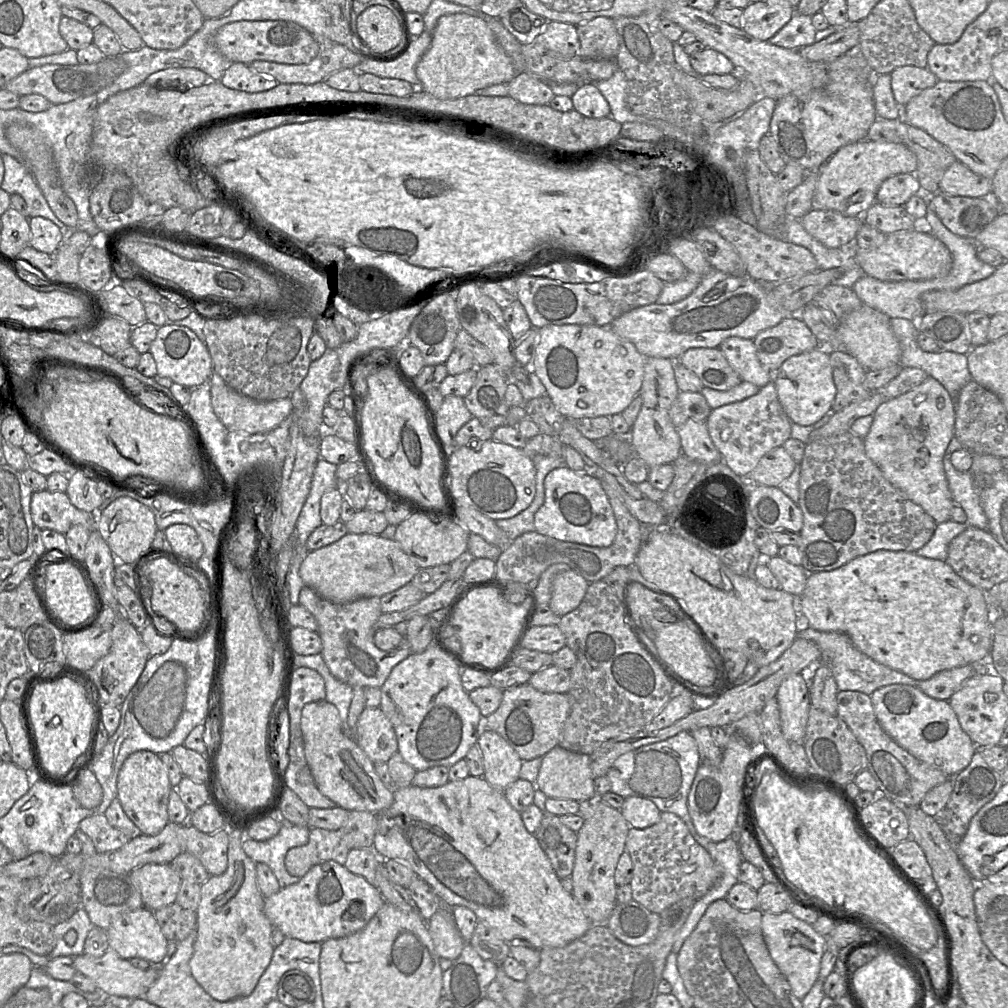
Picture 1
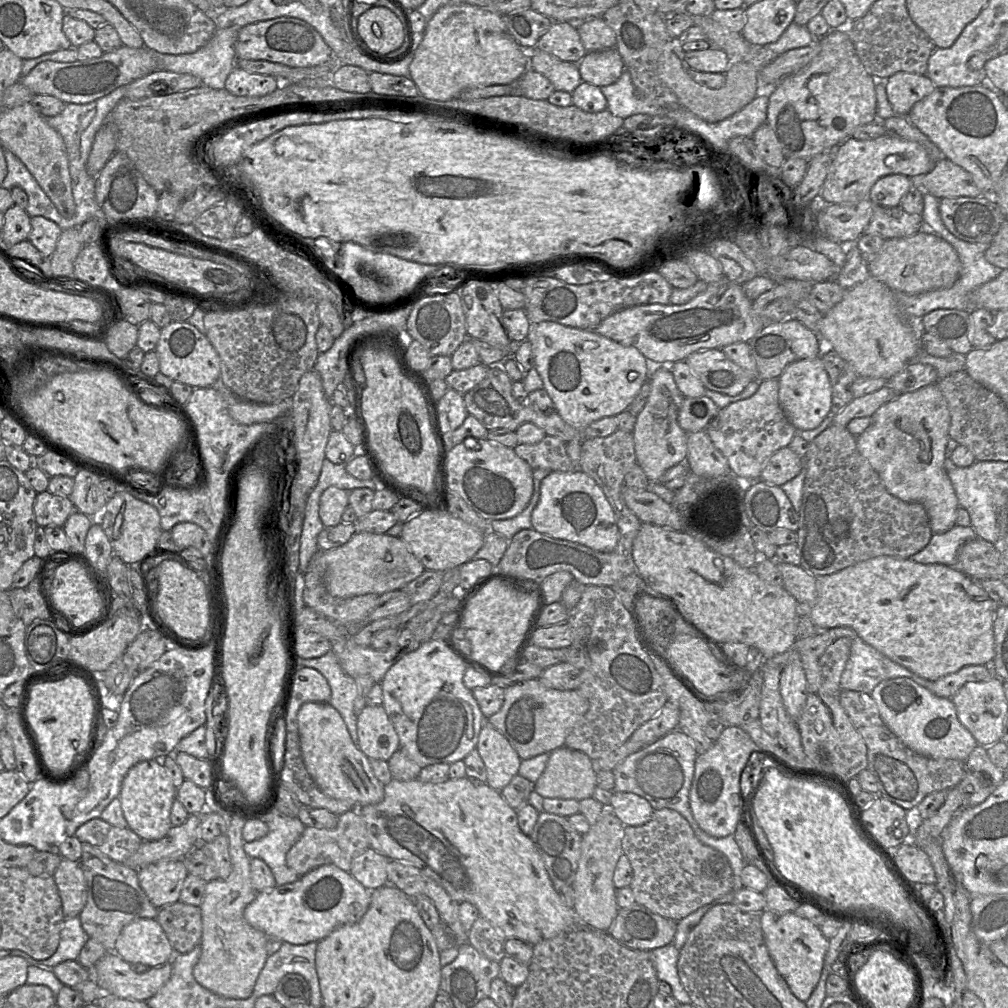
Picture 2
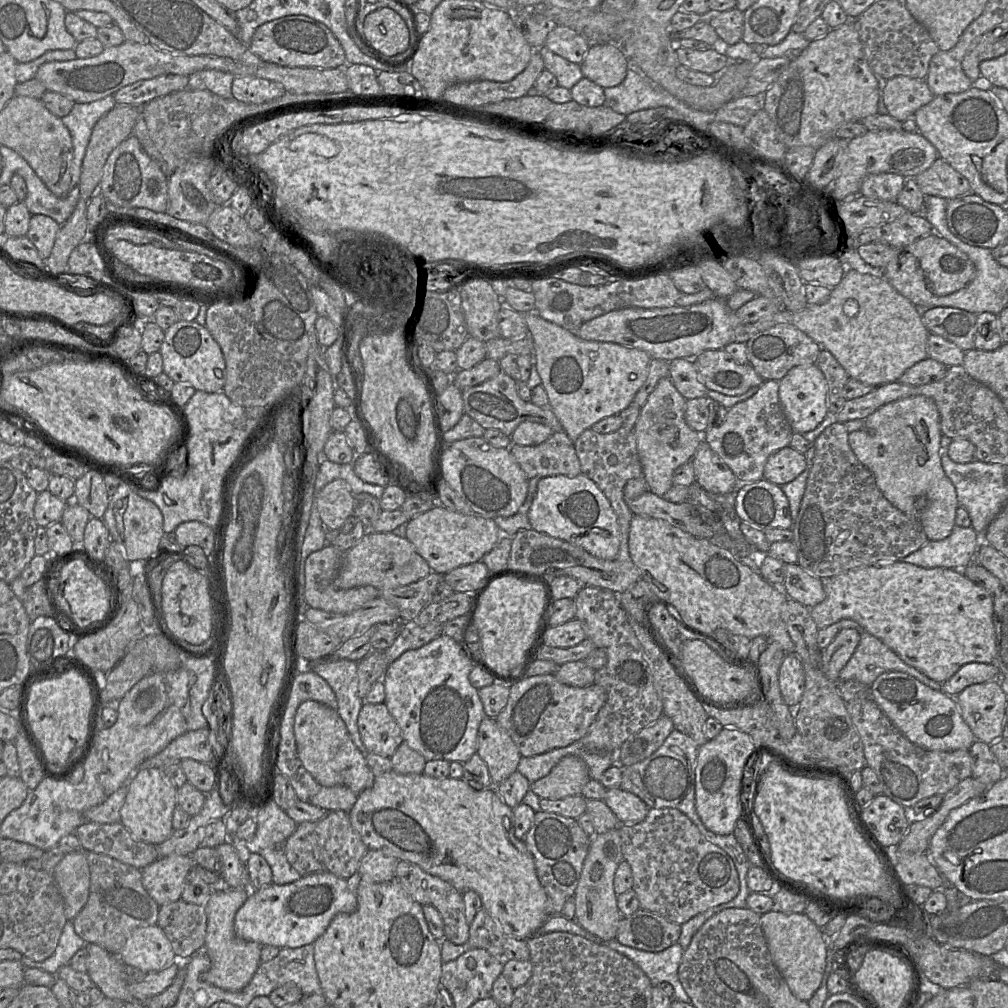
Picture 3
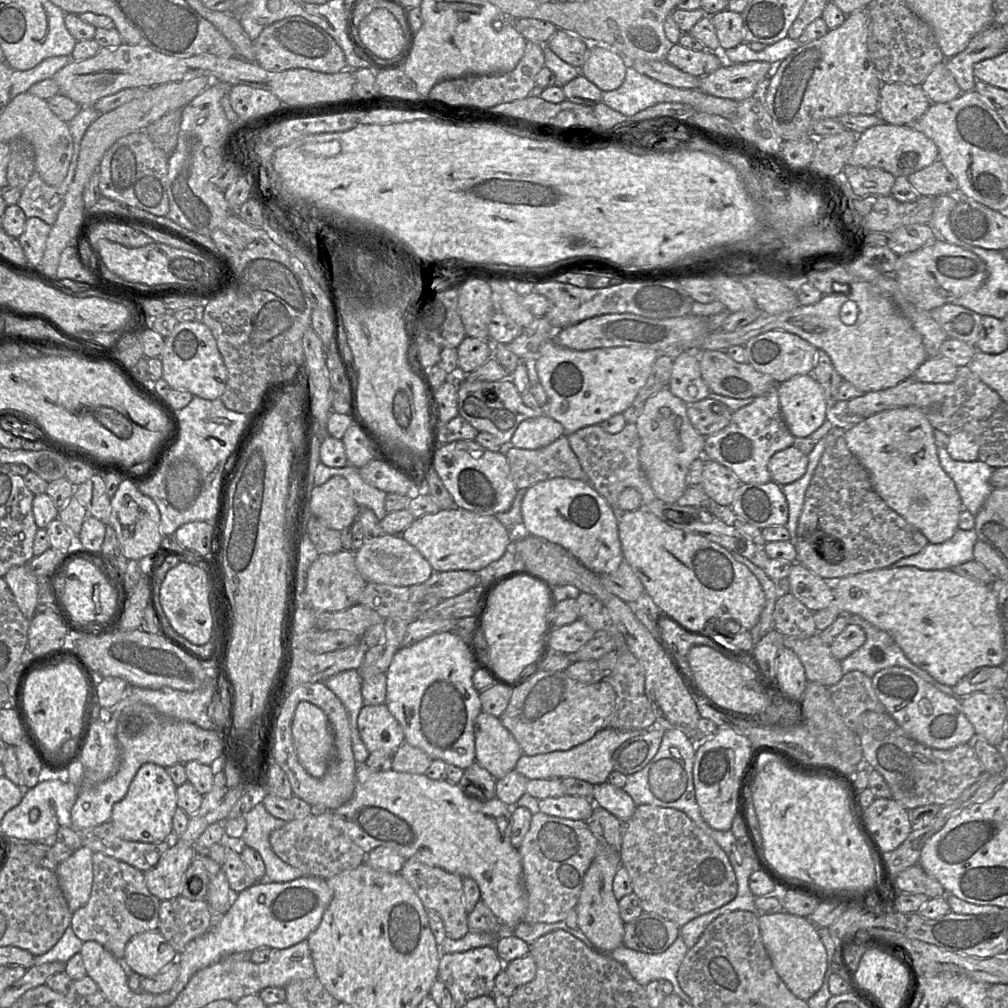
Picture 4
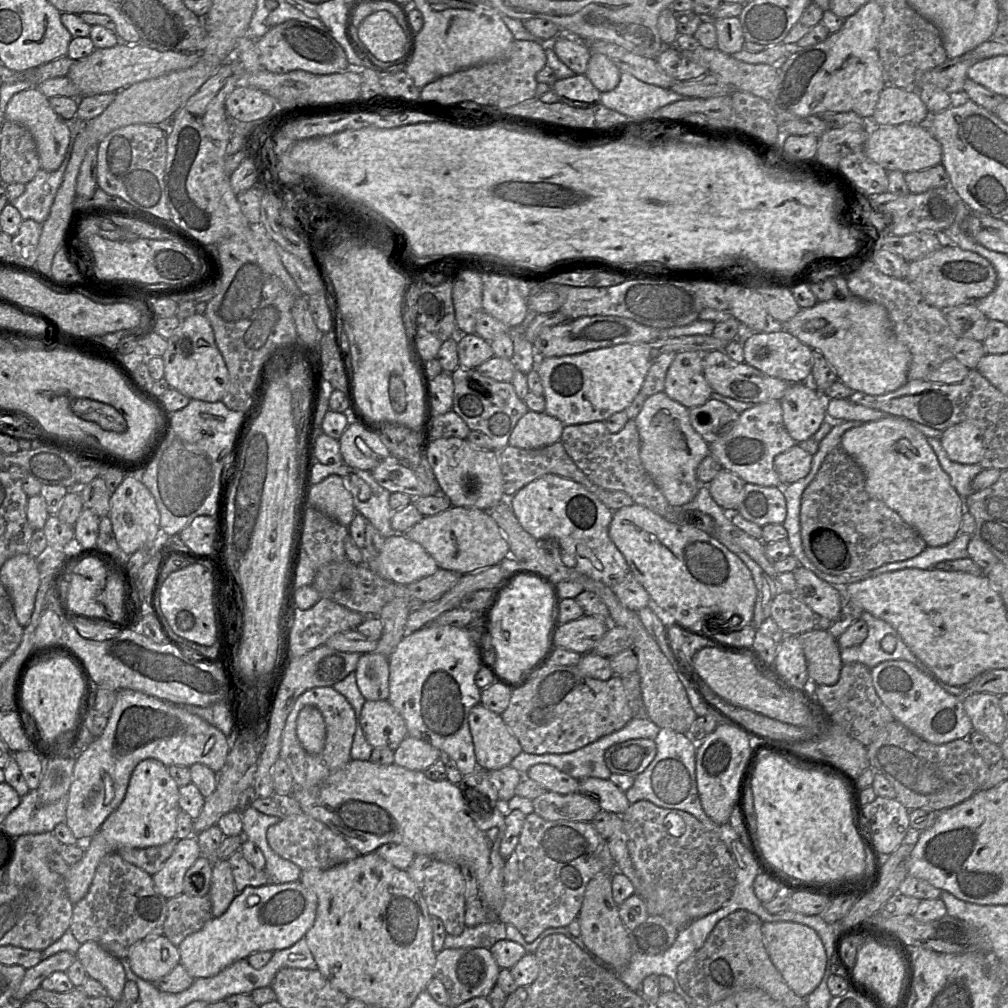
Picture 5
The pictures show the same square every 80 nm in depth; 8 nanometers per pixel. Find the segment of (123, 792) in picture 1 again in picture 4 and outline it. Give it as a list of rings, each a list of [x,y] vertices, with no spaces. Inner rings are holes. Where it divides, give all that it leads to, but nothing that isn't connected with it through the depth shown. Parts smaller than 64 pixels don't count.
[[[145,763],[134,776],[124,798],[113,806],[110,821],[115,834],[124,840],[161,843],[173,840],[172,822],[177,807],[177,786],[166,768]]]

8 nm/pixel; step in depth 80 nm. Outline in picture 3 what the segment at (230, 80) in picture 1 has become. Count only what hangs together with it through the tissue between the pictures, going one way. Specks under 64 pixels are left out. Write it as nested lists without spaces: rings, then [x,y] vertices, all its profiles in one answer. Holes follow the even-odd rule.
[[[234,77],[231,95],[234,99],[252,104],[262,104],[279,98],[285,90],[280,83],[256,77]]]

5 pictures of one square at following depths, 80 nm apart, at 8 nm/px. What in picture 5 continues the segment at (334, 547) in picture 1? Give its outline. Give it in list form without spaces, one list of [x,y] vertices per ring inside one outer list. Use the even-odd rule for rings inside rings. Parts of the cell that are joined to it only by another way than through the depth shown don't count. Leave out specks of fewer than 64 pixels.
[[[397,533],[385,539],[381,552],[368,562],[368,567],[380,577],[404,585],[439,570],[436,561],[422,545]]]

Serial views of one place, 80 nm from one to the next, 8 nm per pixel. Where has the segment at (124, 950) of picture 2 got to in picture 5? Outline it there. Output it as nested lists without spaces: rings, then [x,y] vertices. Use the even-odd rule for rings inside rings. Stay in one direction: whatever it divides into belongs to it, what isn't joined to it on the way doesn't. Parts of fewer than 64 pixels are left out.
[[[160,935],[134,943],[125,959],[138,977],[155,983],[169,974],[180,963],[181,957],[178,947]]]

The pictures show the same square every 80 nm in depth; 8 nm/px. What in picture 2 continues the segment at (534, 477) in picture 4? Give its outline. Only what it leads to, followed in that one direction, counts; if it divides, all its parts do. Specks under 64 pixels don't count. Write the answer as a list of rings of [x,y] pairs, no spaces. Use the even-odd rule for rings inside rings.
[[[546,435],[536,444],[519,444],[514,451],[532,469],[574,472],[579,468],[569,458],[566,445],[562,439]]]

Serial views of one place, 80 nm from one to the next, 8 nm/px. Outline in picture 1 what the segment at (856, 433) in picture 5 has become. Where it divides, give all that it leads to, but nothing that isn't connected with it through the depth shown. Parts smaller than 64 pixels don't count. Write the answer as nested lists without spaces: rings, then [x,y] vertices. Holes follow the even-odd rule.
[[[928,376],[912,390],[880,404],[873,414],[871,428],[863,439],[866,455],[881,470],[885,479],[922,507],[937,524],[951,520],[951,509],[954,506],[943,466],[946,449],[954,437],[954,418],[955,400],[940,382]]]

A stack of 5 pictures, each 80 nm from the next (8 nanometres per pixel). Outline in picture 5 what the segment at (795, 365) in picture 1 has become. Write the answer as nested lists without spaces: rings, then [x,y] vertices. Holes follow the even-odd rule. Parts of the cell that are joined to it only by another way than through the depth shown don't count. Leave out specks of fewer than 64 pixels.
[[[809,382],[789,384],[780,404],[785,429],[796,443],[811,438],[823,423],[826,400]]]

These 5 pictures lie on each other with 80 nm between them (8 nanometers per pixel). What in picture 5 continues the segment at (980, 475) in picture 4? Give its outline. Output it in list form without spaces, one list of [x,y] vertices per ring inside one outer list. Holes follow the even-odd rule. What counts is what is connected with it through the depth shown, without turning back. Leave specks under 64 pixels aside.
[[[927,437],[927,442],[935,452],[941,468],[949,476],[951,485],[960,498],[965,500],[974,492],[971,483],[983,468],[979,463],[960,464],[951,461],[937,438]]]

